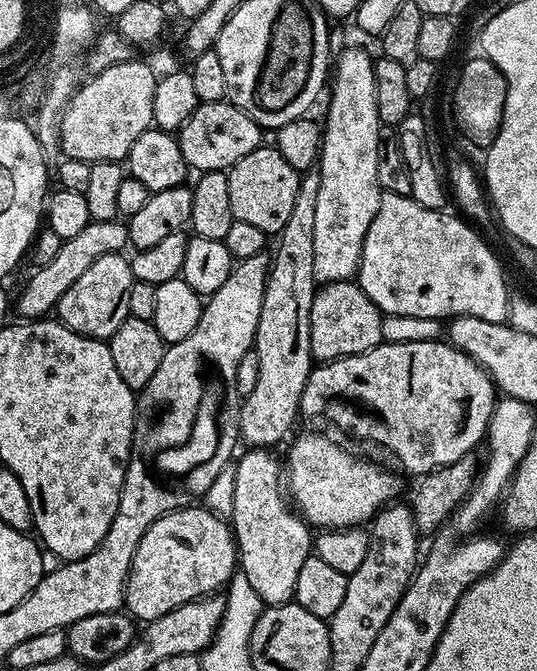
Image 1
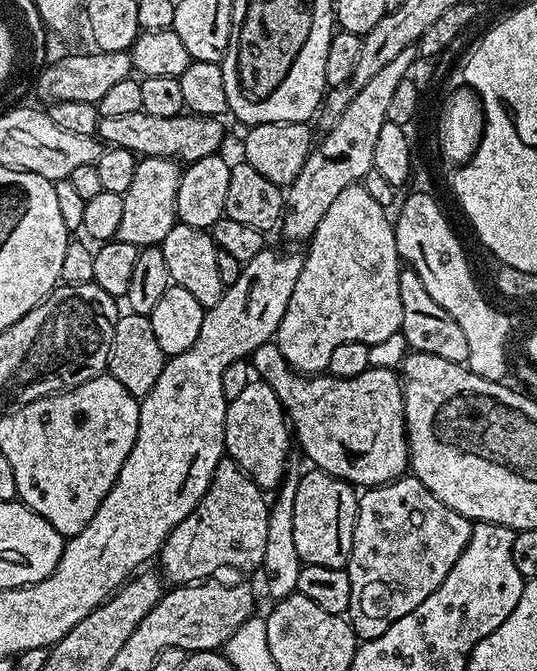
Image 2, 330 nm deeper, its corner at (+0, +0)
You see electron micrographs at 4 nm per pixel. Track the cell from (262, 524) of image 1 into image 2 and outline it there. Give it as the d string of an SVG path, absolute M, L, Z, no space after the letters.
M253 379L252 384L246 386L242 394L238 394L238 398L228 401L224 423L224 451L227 459L234 461L259 488L275 490L283 484L285 475L289 471L288 451L291 448L294 448L294 440L290 435L288 418L278 394L274 394L274 390L266 381Z

